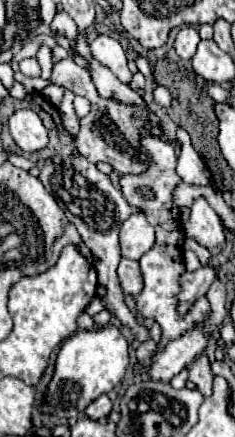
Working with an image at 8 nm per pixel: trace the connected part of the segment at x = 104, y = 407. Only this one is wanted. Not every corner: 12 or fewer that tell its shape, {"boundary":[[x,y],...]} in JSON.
{"boundary":[[108,395],[98,397],[84,409],[86,417],[102,419],[112,411]]}

